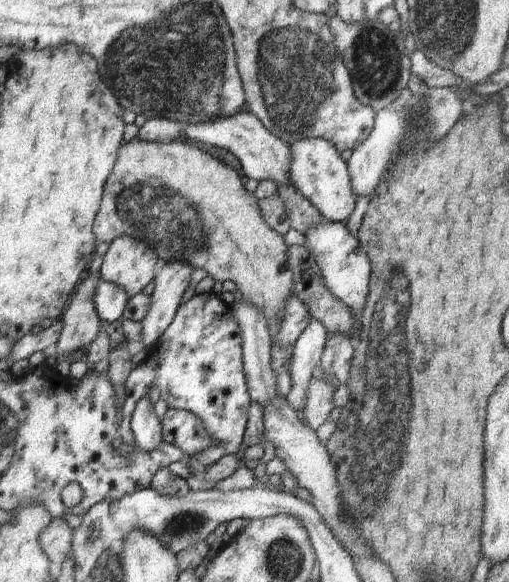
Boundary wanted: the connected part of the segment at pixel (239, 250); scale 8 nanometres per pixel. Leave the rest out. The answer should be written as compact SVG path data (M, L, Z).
M136 137L126 144L120 145L116 162L103 187L102 200L98 216L96 216L96 222L94 222L93 232L98 243L107 242L110 244L115 238L124 234L130 235L131 237L139 238L142 242L145 242L146 246L149 246L157 254L157 257L160 258L160 260L165 260L165 262L184 261L193 269L204 268L215 281L220 280L220 282L224 282L225 280L232 280L232 282L235 282L237 285L236 290L240 290L240 294L242 294L243 298L263 313L270 336L272 340L274 340L279 331L279 323L283 319L286 299L293 294L293 274L289 271L287 265L288 245L285 243L285 238L280 233L272 230L272 228L266 224L266 221L262 218L257 198L253 193L249 193L246 190L245 185L242 184L242 179L235 170L208 153L203 152L201 149L198 149L197 144L191 144L188 141L180 142L178 140L169 143L143 141Z

